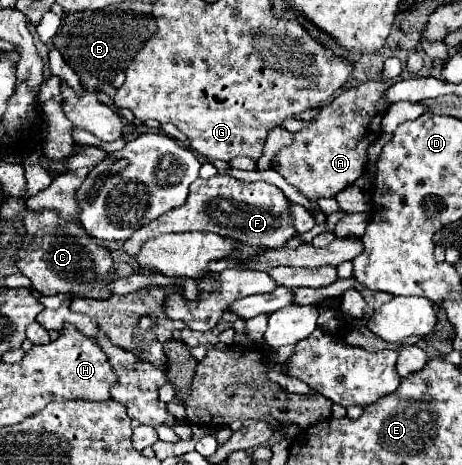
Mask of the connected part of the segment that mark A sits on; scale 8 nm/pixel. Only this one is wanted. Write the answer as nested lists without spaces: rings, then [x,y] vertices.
[[[370,80],[342,92],[318,112],[310,128],[294,132],[294,142],[272,158],[272,168],[312,204],[316,204],[318,198],[334,198],[366,170],[366,148],[380,136],[380,120],[388,110],[382,94],[390,84],[392,82]]]

